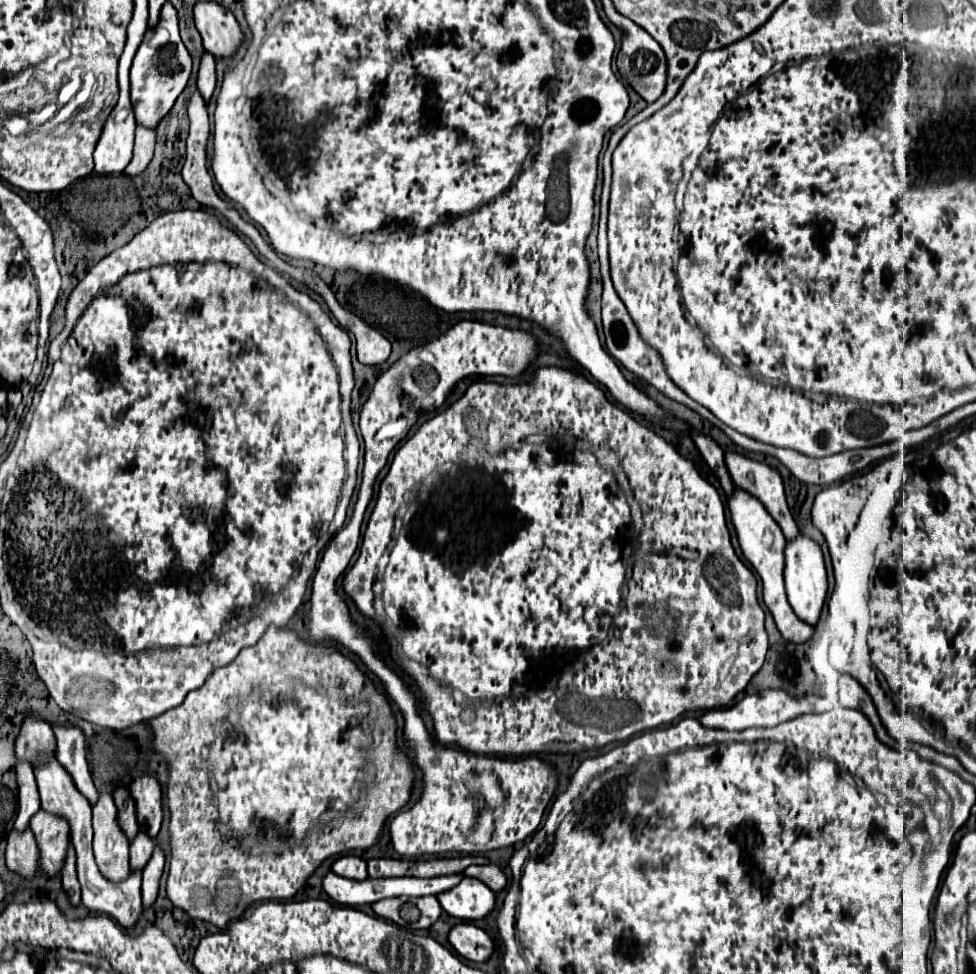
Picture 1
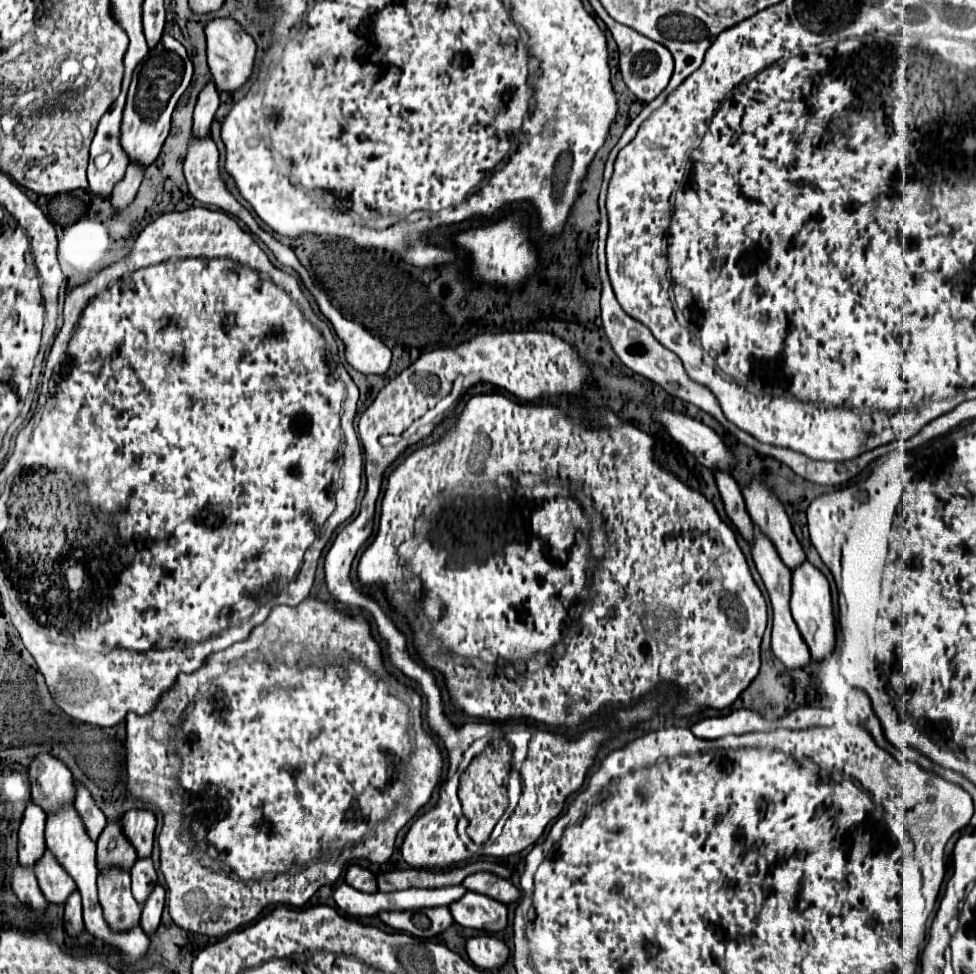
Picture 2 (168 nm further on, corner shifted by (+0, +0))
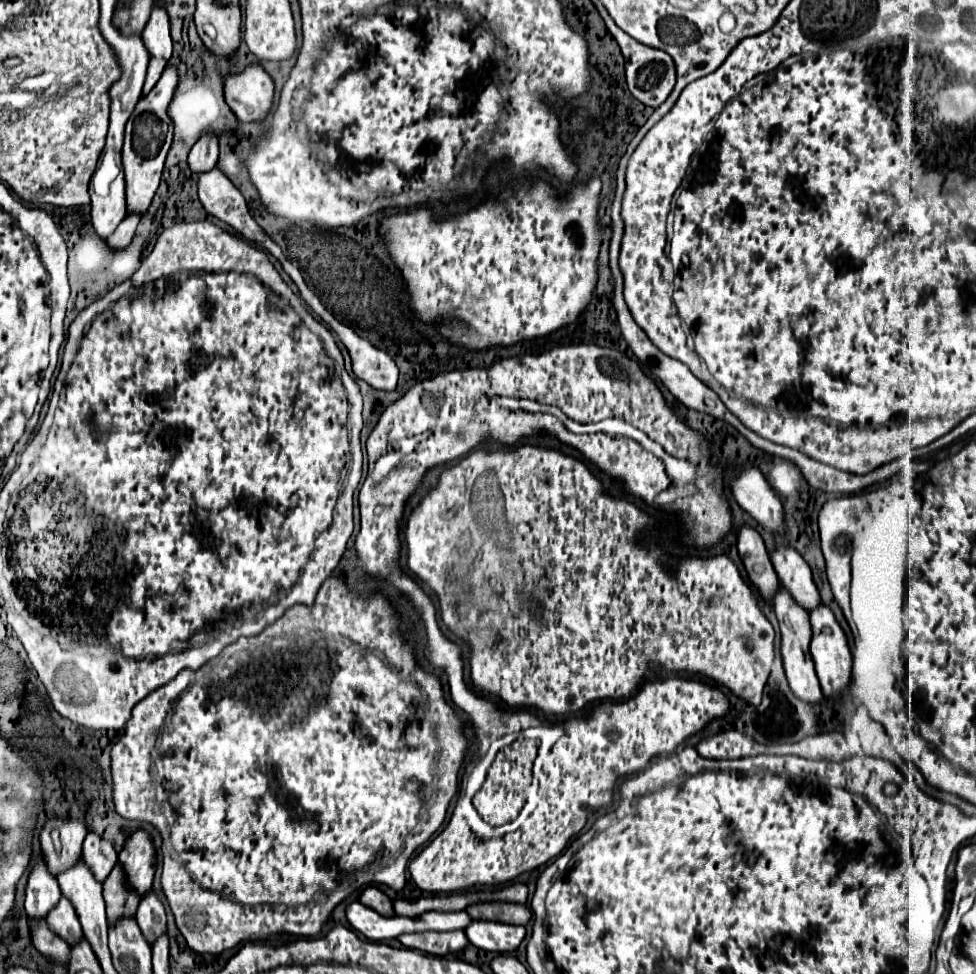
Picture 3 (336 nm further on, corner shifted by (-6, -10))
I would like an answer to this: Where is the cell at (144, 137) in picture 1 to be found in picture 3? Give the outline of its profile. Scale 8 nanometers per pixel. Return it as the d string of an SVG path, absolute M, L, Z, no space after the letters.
M128 215L128 217L118 225L118 229L106 239L108 247L110 247L112 251L120 251L120 249L128 247L128 245L132 243L132 237L134 237L134 231L136 231L138 221L140 221L138 215Z

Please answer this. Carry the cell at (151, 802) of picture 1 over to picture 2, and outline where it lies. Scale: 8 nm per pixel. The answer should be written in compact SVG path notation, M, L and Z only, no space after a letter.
M130 809L122 817L122 827L138 857L148 857L152 853L156 815L150 809Z

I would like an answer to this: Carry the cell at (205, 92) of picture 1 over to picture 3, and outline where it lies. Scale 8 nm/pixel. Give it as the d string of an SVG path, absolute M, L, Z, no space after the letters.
M214 133L204 135L188 155L188 167L192 173L204 173L216 167L218 161L218 137Z

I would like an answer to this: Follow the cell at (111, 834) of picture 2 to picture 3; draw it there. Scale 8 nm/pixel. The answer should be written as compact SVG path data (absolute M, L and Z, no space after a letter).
M120 865L112 869L108 879L104 881L104 901L106 901L106 913L108 923L116 923L116 919L124 919L124 915L136 915L136 907L140 899L136 899L136 893L130 891L130 887L124 883L124 871Z

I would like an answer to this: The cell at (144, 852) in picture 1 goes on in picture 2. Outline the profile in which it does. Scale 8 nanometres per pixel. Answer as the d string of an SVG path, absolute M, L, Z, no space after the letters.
M150 857L136 859L136 863L130 869L130 873L132 873L132 895L134 895L134 899L138 903L144 903L148 893L150 893L150 889L156 883L156 871L154 871L152 859Z

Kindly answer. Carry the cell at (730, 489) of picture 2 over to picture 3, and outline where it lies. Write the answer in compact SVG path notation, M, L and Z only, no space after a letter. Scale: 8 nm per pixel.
M742 527L738 533L738 553L746 567L750 583L758 589L758 595L772 605L772 597L780 589L780 581L776 577L776 571L772 567L770 555L764 547L762 537L752 527Z

